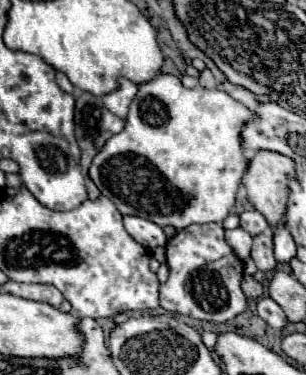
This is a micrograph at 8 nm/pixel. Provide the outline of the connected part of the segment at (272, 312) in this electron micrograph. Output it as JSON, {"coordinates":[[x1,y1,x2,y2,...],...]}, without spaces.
{"coordinates":[[263,297,257,301,257,313,269,327,273,327,277,331,283,331,285,325,289,323,283,309,271,297]]}

